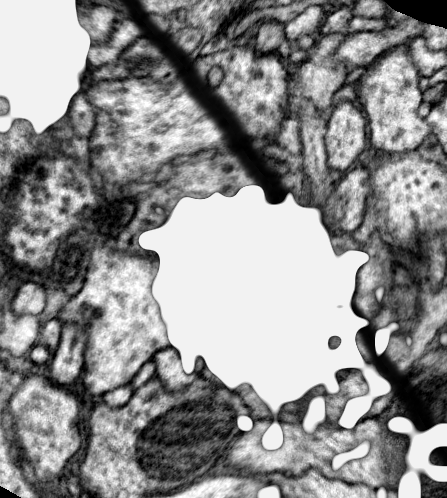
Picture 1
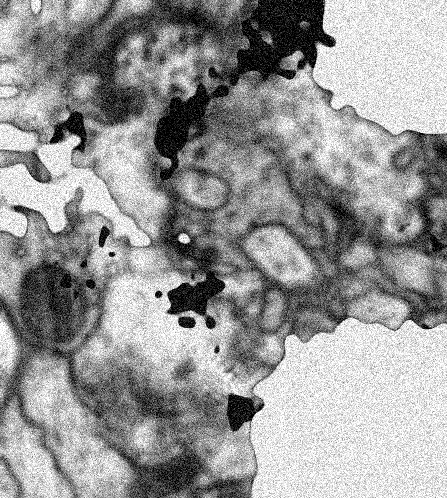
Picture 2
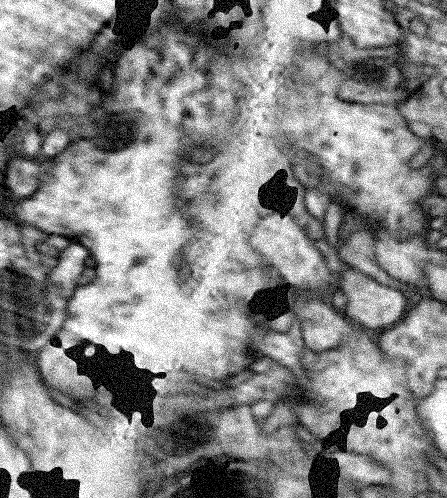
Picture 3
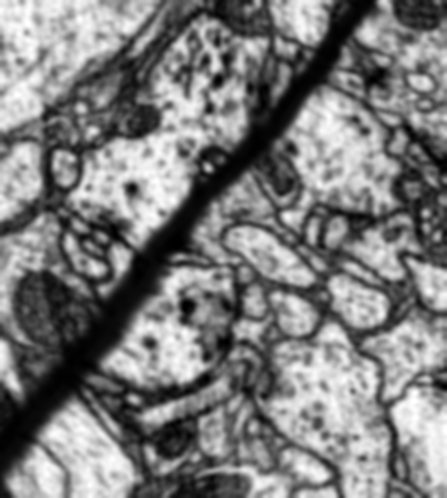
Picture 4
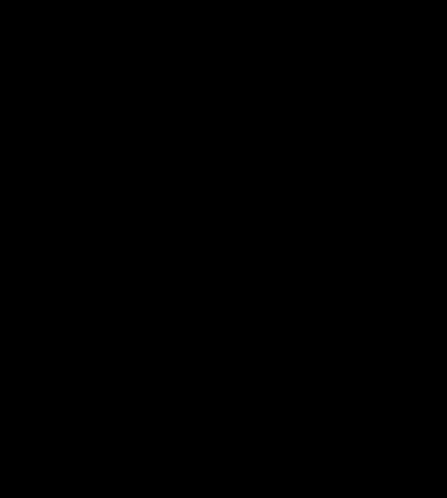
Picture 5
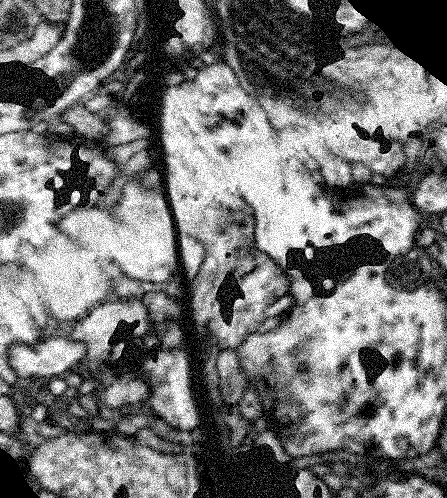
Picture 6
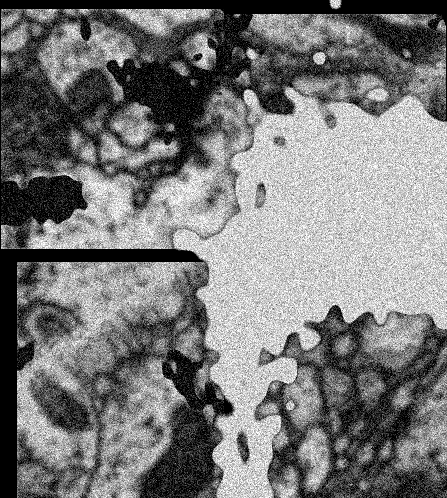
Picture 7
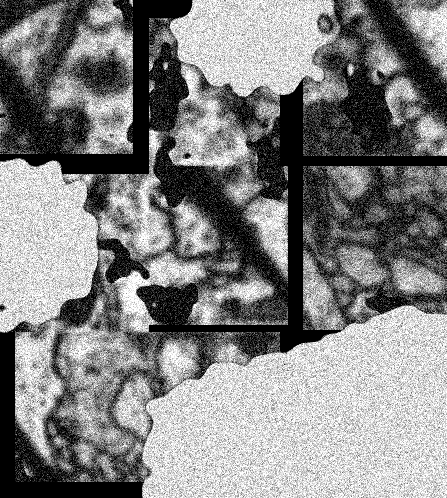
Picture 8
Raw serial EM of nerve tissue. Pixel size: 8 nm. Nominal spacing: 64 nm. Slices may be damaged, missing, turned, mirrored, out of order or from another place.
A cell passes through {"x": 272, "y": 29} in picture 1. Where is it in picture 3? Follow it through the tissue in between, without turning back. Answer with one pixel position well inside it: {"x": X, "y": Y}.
{"x": 435, "y": 206}

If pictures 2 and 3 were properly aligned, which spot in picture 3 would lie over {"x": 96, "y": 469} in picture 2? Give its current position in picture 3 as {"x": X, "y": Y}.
{"x": 81, "y": 468}

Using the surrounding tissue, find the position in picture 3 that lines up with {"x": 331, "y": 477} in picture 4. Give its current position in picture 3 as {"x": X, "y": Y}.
{"x": 375, "y": 479}

